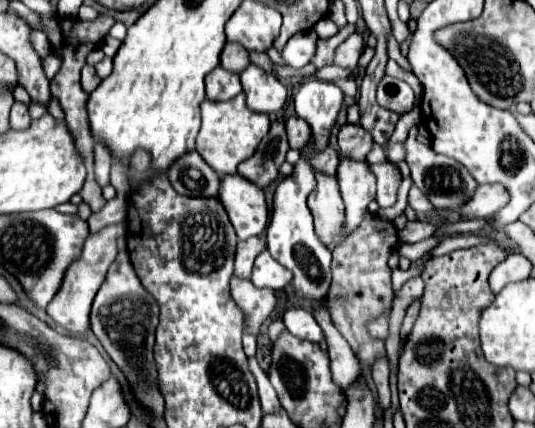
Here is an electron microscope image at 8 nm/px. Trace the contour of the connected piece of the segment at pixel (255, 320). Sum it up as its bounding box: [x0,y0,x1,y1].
[230,277,276,333]

